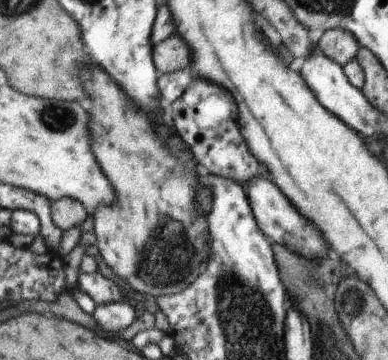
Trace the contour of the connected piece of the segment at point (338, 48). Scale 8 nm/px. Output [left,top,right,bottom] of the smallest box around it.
[317,28,359,67]

